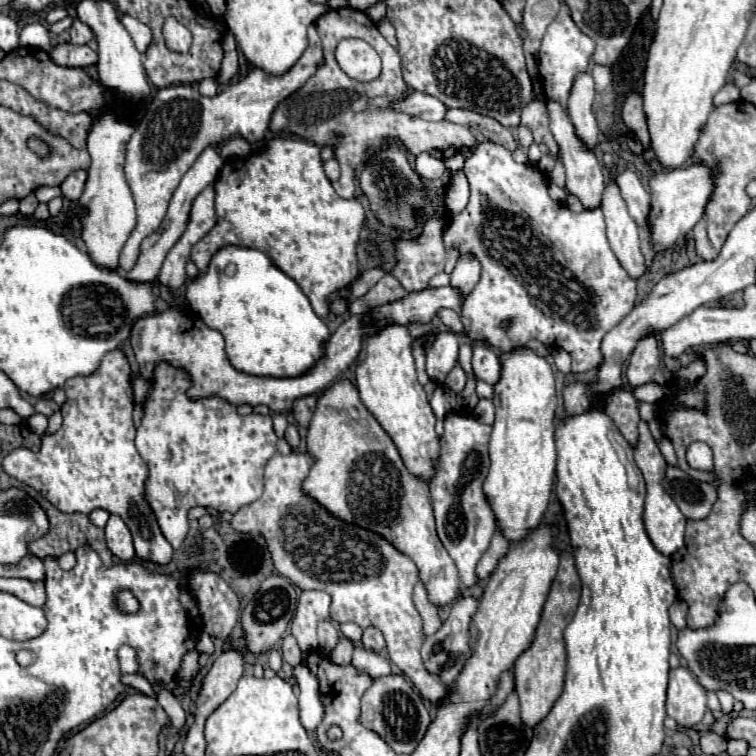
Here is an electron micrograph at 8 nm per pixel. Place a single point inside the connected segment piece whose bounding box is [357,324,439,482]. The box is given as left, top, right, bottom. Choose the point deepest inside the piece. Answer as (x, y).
(390, 390)

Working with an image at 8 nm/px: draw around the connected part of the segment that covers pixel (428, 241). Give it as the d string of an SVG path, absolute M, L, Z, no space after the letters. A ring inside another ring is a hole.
M431 218L423 224L423 234L413 242L397 242L397 264L391 274L407 292L425 290L431 276L443 272L445 246L441 240L445 218Z

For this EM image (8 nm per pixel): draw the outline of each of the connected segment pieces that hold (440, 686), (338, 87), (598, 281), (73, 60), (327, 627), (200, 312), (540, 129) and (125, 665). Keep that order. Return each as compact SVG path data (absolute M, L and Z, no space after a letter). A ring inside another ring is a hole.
M291 452L289 456L273 454L273 458L265 466L265 492L257 502L251 502L243 506L231 520L231 526L237 532L247 534L261 534L267 542L267 548L271 552L273 564L279 570L281 576L289 578L295 586L301 590L323 590L331 594L333 598L333 620L343 622L355 622L361 628L375 626L383 632L387 642L387 652L393 664L403 672L405 678L411 680L413 688L419 690L423 700L431 702L433 706L441 706L447 696L453 692L453 684L447 684L445 680L439 680L433 672L427 672L423 668L421 658L421 646L425 640L423 632L423 620L419 616L419 610L413 604L413 588L419 582L419 570L415 568L415 562L399 552L391 542L383 540L383 536L359 528L357 524L347 524L345 520L339 520L327 512L315 498L307 496L303 492L303 480L309 476L311 464L315 458L309 452Z
M353 8L329 10L315 22L315 26L323 42L323 64L317 68L315 76L311 76L311 80L307 80L307 84L299 88L299 92L293 92L287 100L283 100L283 104L279 104L279 108L275 108L269 130L273 134L293 134L305 138L321 148L333 148L335 160L341 166L341 176L333 182L333 188L341 198L353 198L357 166L363 166L365 160L373 152L377 152L389 138L399 140L415 156L421 152L439 152L439 158L449 158L463 146L475 146L475 138L471 136L467 126L447 120L427 122L389 108L389 102L399 96L407 96L409 88L401 76L399 54L387 44L387 40L379 34L377 26L367 18L367 14ZM343 38L361 38L377 50L383 60L383 72L377 80L357 82L339 68L335 60L335 46Z
M481 142L477 144L473 150L471 150L471 156L465 160L465 166L463 166L463 172L471 184L471 198L469 198L469 204L467 208L457 214L449 228L445 230L443 234L443 240L445 240L445 246L457 246L461 254L465 252L471 252L475 254L479 260L481 260L481 266L483 266L483 272L481 272L481 280L479 284L473 288L473 292L465 298L463 306L461 306L461 322L463 322L463 332L467 338L471 338L473 342L487 342L487 346L495 348L495 350L511 350L513 346L517 344L527 344L529 340L541 340L543 344L547 346L559 346L559 348L565 348L571 358L573 358L573 372L587 372L593 368L596 368L603 361L602 354L598 351L597 344L597 332L601 334L607 333L611 328L615 328L635 306L635 296L637 296L637 280L631 280L631 276L627 276L627 272L623 270L623 266L619 264L615 252L611 252L611 246L607 244L607 230L605 230L605 220L603 220L603 214L601 210L583 210L583 212L571 212L565 204L561 202L555 202L549 198L549 192L547 192L547 178L545 174L535 168L535 166L527 166L527 164L517 164L511 156L509 150L505 150L503 146L499 144L493 144L493 142ZM505 318L511 318L511 326L509 330L501 330L501 322Z
M57 44L51 50L53 60L59 66L91 66L95 64L95 52L89 46L75 46L75 44Z
M329 620L319 622L317 626L317 634L319 634L319 648L323 650L333 650L333 646L339 640L339 630L335 624L331 624Z
M223 246L221 250L217 250L211 258L211 264L207 266L207 272L201 272L195 280L187 284L185 296L193 314L199 316L207 326L223 334L229 362L237 370L247 374L275 378L301 376L315 364L317 358L321 358L323 344L329 338L325 322L319 316L315 316L307 296L301 292L295 280L281 272L265 252L259 252L255 248Z
M533 96L533 100L523 108L523 116L521 116L521 124L529 126L533 130L533 138L537 144L545 144L549 148L549 154L553 158L557 158L559 146L555 144L555 138L551 136L549 130L549 116L547 116L547 104L539 98Z
M121 646L117 656L119 656L119 666L123 672L127 672L127 674L137 672L139 674L139 660L137 660L137 654L131 646Z

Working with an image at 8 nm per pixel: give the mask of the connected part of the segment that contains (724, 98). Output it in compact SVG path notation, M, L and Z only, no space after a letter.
M729 80L729 82L715 94L715 106L727 104L727 102L735 102L735 100L739 100L739 88Z

